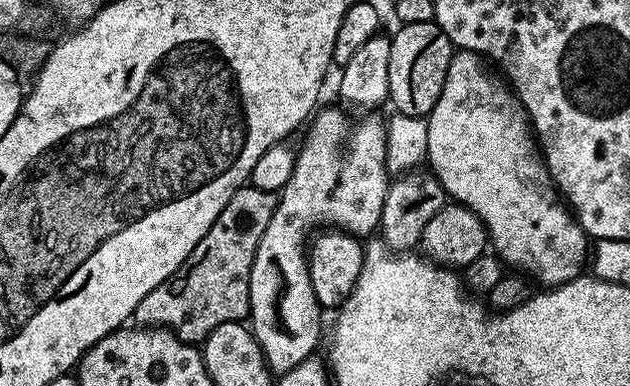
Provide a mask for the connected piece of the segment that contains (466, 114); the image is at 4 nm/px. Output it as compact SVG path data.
M457 50L453 54L450 61L450 69L446 73L446 85L442 89L442 97L438 97L434 109L426 116L429 135L426 163L432 174L436 176L437 181L444 186L444 191L448 194L449 200L464 204L465 207L470 208L482 220L484 227L488 230L488 242L491 250L500 256L501 263L507 265L513 272L527 273L537 284L539 284L538 282L544 283L540 285L545 288L561 287L563 283L568 283L571 279L577 279L585 270L586 264L590 259L590 239L580 228L580 222L576 220L575 214L562 202L561 192L556 190L552 175L544 164L544 156L537 140L534 138L532 125L528 121L528 114L524 111L524 106L520 103L520 99L516 96L511 86L495 70L492 72L491 69L493 70L486 62L484 56L478 55L474 51Z

